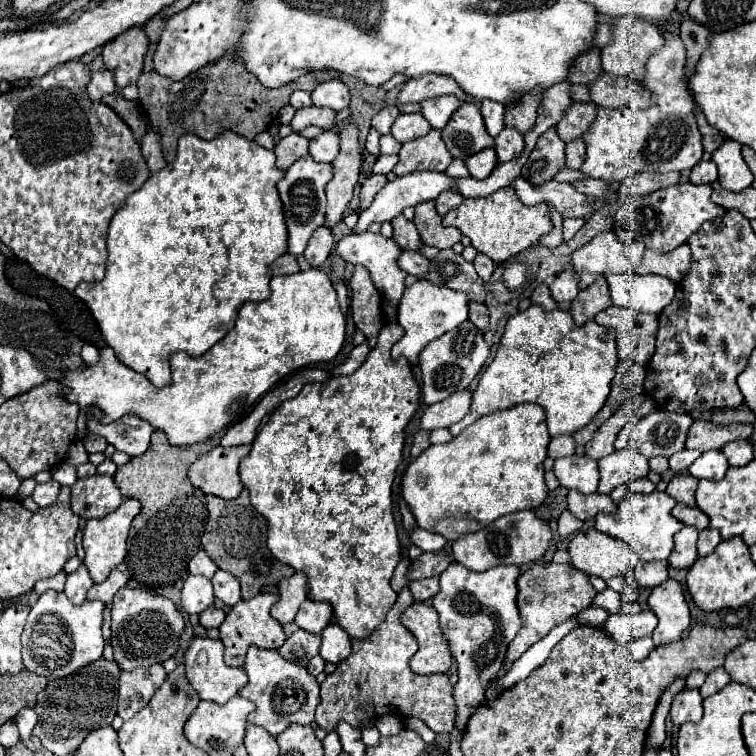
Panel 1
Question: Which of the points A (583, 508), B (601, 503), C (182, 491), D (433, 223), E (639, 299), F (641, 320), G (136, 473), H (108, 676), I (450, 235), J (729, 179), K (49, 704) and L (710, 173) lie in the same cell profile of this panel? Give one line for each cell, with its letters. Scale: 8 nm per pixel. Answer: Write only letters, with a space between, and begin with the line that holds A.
A B
C G
D I
E
F
H K
J
L

